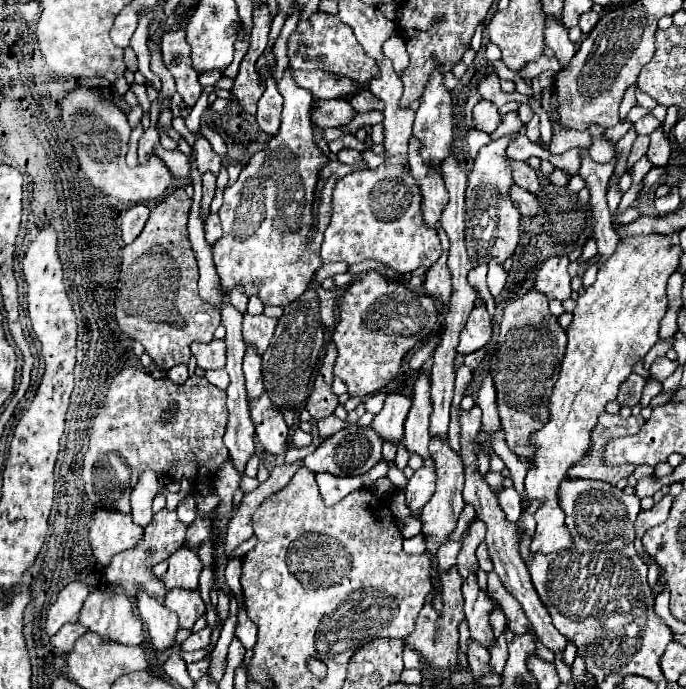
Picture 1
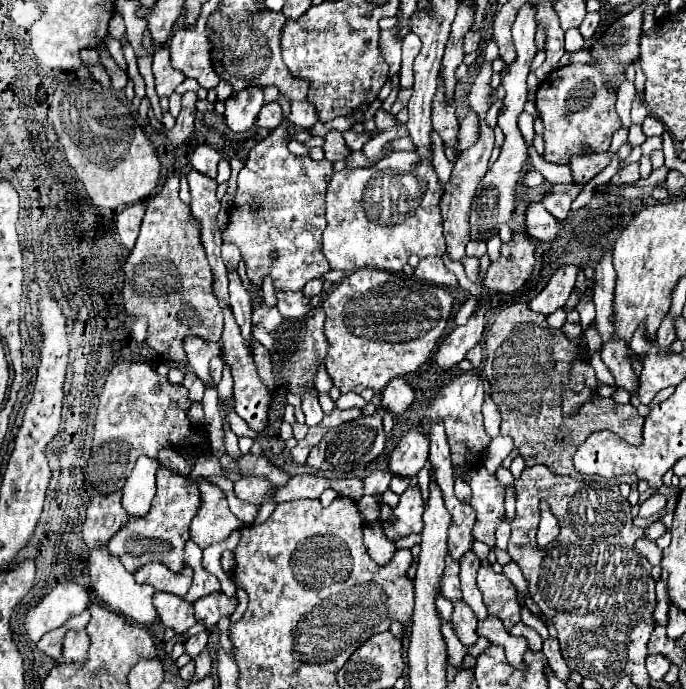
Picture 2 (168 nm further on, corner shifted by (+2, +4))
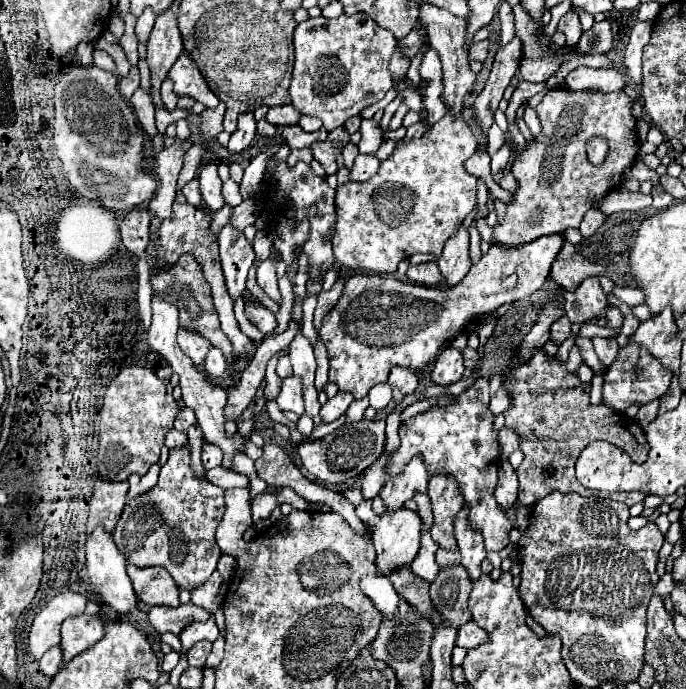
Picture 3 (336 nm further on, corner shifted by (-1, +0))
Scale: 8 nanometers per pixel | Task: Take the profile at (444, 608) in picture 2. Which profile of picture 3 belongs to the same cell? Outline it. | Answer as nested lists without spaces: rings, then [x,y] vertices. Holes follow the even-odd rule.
[[[431,530],[423,532],[421,536],[421,550],[415,556],[415,560],[411,562],[411,568],[417,576],[421,576],[423,580],[433,582],[439,574],[439,566],[435,562],[435,552],[439,550],[439,544],[431,538]]]

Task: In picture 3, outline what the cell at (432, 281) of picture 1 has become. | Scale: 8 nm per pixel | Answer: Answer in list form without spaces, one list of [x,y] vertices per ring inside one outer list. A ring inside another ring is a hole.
[[[435,260],[433,262],[425,262],[425,264],[417,264],[417,266],[409,266],[407,278],[413,284],[423,284],[423,286],[441,286],[445,282],[445,278],[439,272]]]

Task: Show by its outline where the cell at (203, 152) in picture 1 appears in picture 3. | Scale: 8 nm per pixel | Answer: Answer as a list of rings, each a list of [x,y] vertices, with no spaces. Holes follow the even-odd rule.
[[[205,164],[199,170],[199,184],[203,200],[211,210],[219,210],[225,202],[221,196],[221,178],[217,174],[217,164]]]

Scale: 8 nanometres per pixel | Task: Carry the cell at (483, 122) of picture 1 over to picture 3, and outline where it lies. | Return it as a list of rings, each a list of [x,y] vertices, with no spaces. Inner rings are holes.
[[[461,116],[441,118],[431,126],[431,130],[413,142],[397,144],[395,152],[381,162],[379,172],[367,182],[345,182],[337,186],[335,206],[337,224],[333,236],[333,256],[341,268],[365,274],[393,274],[401,260],[413,254],[425,252],[433,254],[437,260],[443,252],[445,240],[451,232],[465,220],[465,216],[477,204],[477,178],[467,174],[463,162],[477,150],[477,138]]]

